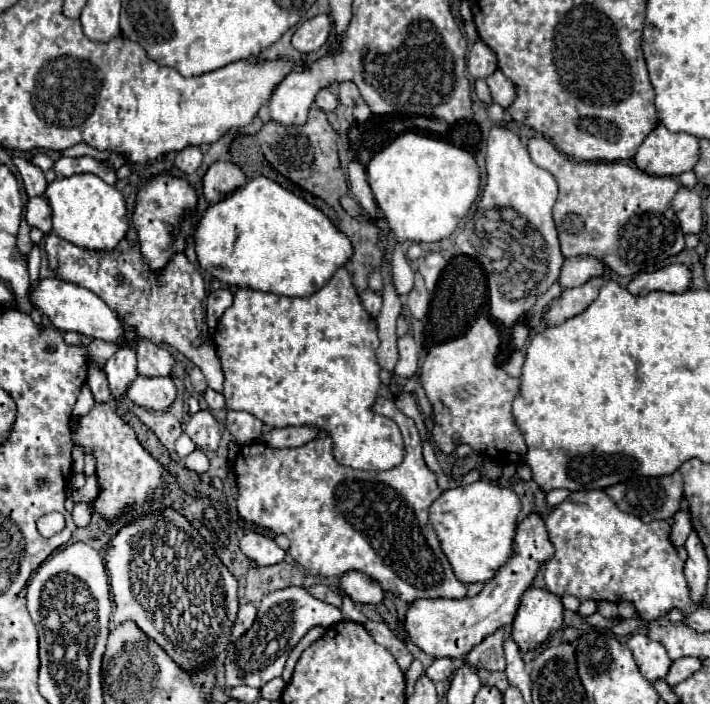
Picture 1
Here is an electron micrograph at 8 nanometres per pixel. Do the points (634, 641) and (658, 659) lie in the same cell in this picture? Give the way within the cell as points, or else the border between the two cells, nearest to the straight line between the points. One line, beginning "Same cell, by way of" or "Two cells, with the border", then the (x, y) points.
Same cell, by way of (648, 653), (657, 664)

